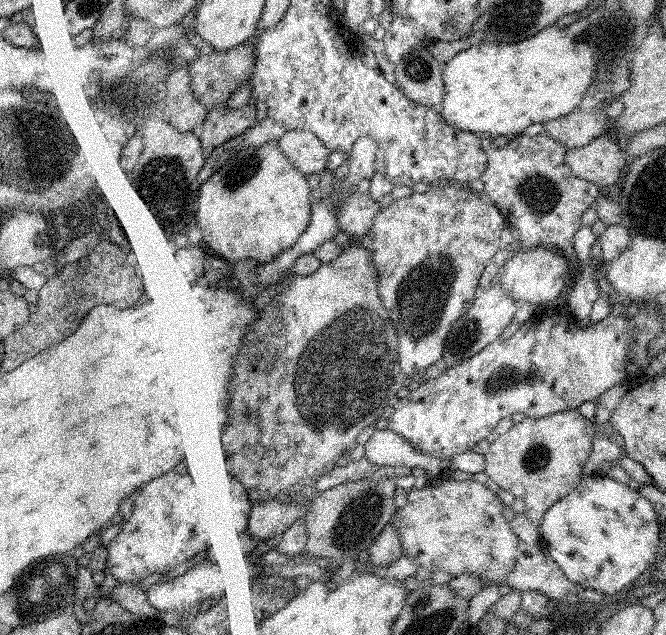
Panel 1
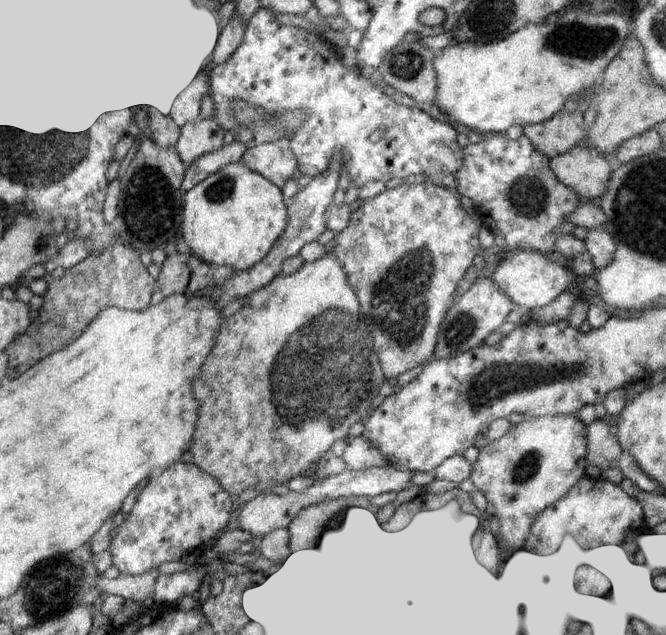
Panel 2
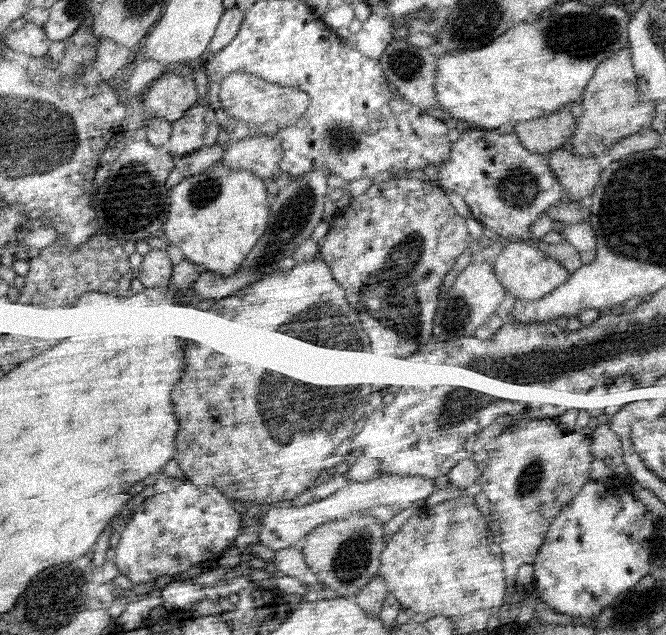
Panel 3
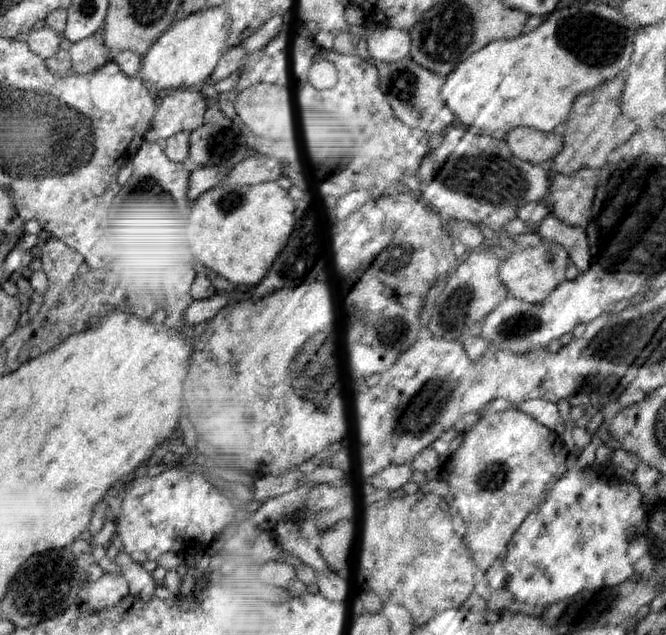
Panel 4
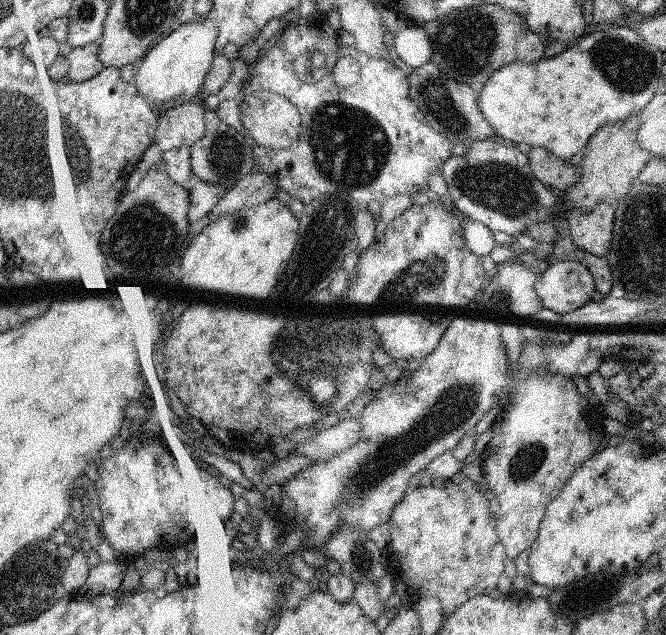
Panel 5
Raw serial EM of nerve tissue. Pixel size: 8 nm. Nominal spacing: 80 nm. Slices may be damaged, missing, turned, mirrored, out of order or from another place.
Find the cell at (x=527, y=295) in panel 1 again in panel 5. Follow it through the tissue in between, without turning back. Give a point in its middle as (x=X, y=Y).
(x=568, y=287)

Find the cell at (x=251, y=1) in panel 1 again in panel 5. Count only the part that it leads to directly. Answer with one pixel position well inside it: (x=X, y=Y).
(x=177, y=70)

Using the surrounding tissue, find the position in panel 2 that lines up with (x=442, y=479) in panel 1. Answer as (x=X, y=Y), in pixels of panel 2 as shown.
(x=432, y=490)

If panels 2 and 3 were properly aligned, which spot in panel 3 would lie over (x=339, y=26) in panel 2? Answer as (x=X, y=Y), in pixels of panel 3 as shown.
(x=341, y=13)

